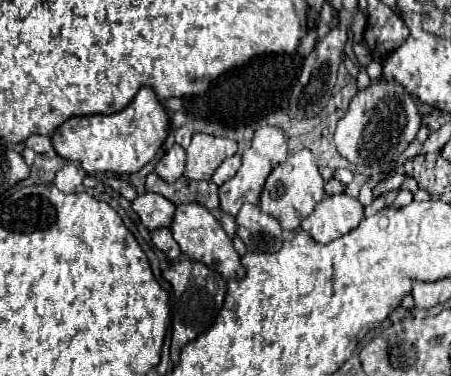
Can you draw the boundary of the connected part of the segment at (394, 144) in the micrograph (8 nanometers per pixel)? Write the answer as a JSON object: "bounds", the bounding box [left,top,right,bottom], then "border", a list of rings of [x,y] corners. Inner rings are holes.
{"bounds":[334,76,422,168],"border":[[[380,76],[350,100],[346,114],[336,126],[334,142],[346,160],[378,168],[390,164],[408,148],[408,144],[416,138],[420,124],[422,116],[416,108],[414,98],[404,90],[404,86],[396,80],[384,80]]]}

